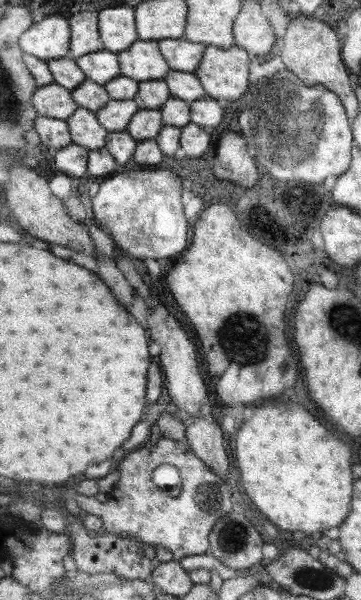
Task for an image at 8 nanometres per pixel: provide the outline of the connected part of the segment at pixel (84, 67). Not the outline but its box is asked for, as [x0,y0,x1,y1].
[74,48,121,86]

